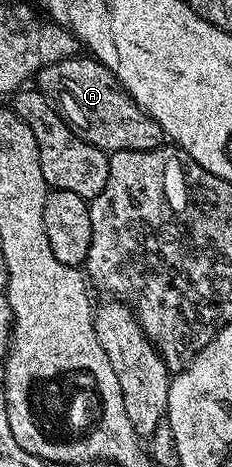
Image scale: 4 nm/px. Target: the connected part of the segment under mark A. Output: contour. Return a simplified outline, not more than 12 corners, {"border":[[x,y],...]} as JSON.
{"border":[[98,60],[35,77],[74,130],[115,152],[162,147],[153,121]]}

